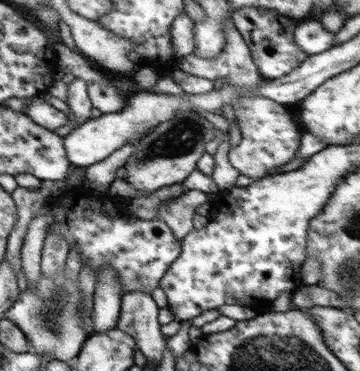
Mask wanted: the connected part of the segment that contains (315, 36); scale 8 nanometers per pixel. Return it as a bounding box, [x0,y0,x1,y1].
[294,18,335,55]

